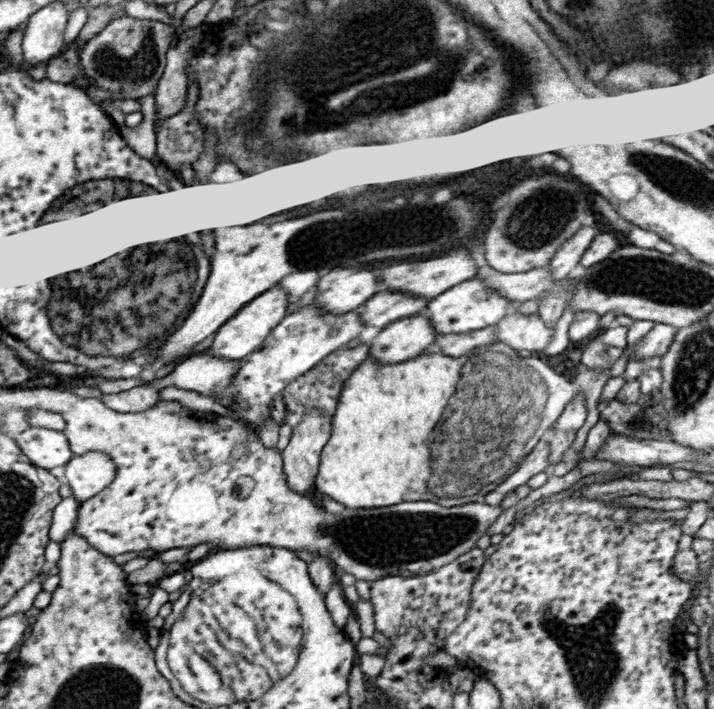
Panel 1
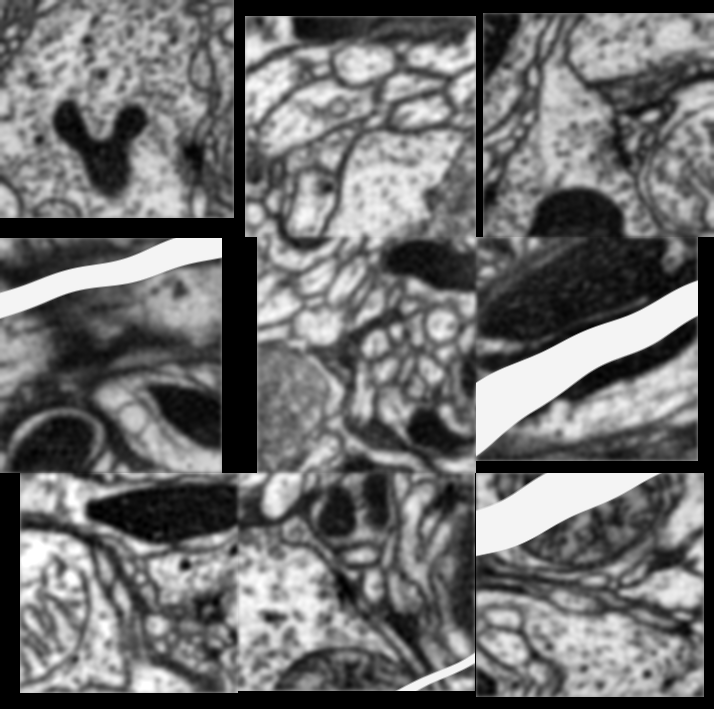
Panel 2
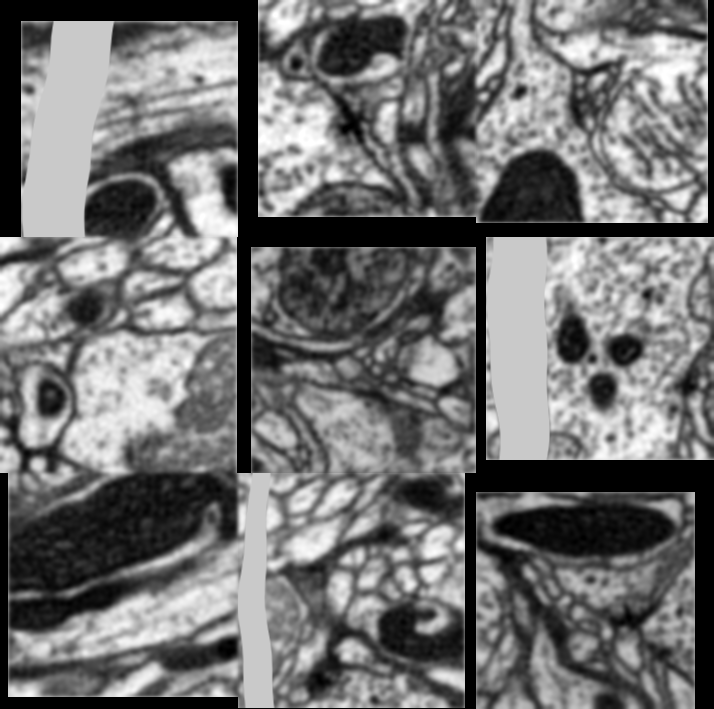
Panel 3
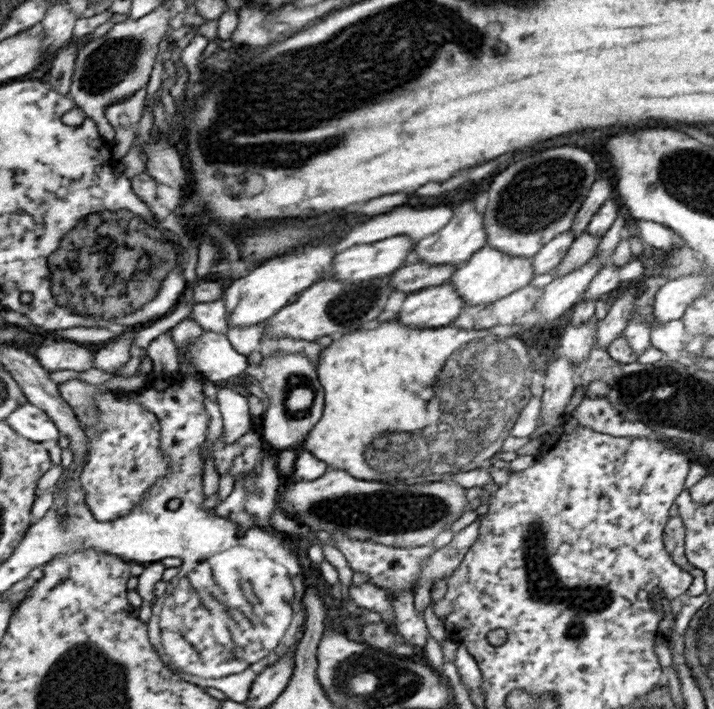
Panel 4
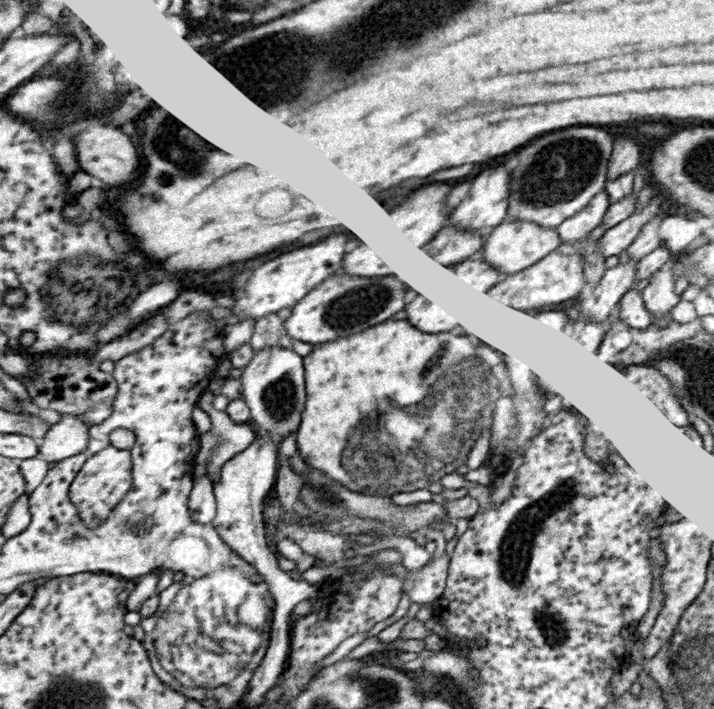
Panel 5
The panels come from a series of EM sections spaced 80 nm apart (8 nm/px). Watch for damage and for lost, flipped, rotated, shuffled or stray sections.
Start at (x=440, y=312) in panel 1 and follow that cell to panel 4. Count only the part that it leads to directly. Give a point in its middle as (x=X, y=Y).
(x=489, y=276)

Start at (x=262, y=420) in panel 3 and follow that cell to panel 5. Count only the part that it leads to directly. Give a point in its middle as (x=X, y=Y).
(x=17, y=446)

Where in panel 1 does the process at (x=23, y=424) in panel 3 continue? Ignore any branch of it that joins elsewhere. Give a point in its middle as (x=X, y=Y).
(x=301, y=458)

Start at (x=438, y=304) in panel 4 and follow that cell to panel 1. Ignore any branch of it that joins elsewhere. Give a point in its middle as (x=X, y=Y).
(x=405, y=339)

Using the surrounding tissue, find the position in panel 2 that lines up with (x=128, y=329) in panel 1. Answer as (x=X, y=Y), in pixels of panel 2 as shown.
(x=595, y=544)

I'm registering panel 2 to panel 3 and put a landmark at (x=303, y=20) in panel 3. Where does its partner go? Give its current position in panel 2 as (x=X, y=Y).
(x=300, y=481)

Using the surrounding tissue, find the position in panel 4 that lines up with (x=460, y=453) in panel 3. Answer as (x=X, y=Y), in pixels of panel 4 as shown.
(x=238, y=445)

